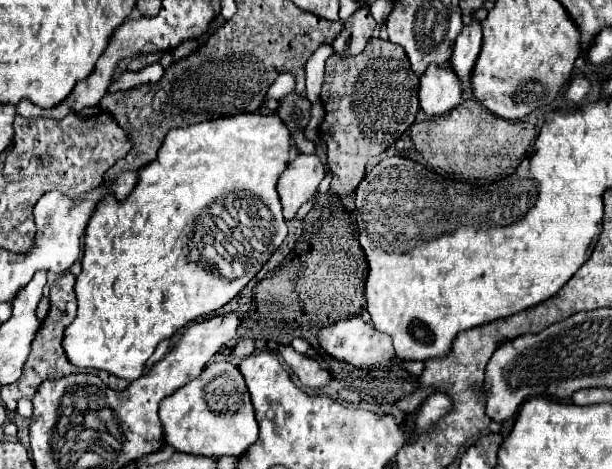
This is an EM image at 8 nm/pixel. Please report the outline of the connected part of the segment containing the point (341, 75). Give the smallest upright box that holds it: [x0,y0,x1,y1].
[319,39,419,193]

